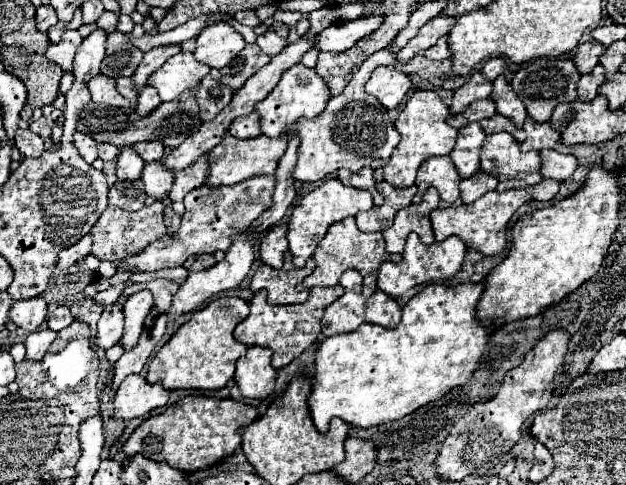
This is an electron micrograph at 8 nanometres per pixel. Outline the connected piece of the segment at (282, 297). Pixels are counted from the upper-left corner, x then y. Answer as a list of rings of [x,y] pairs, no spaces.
[[[285,253],[285,265],[281,269],[273,269],[269,265],[261,265],[253,279],[251,279],[251,291],[257,293],[265,289],[267,301],[273,305],[295,305],[295,303],[305,303],[309,297],[309,291],[297,291],[295,287],[311,275],[315,269],[315,259],[311,257],[309,263],[303,269],[297,269],[291,261],[291,253]]]

